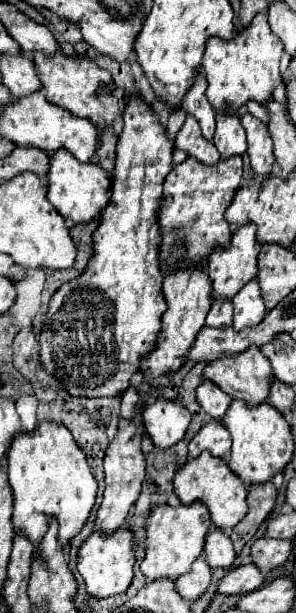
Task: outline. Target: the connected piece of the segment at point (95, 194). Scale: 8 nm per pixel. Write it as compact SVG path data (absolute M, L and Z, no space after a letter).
M58 150L56 154L50 156L50 168L46 178L48 178L48 200L52 202L52 206L56 206L56 210L62 216L72 218L74 224L78 222L84 224L98 218L100 210L110 200L110 174L98 164L76 162L76 158L68 154L68 150Z

